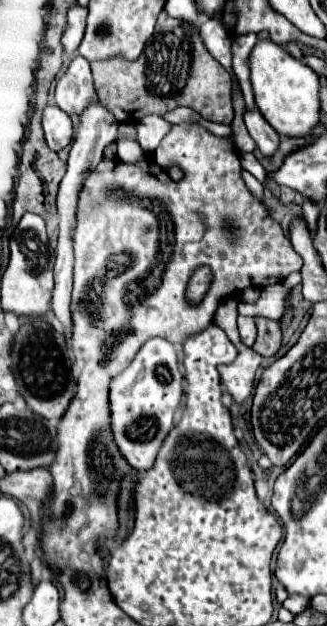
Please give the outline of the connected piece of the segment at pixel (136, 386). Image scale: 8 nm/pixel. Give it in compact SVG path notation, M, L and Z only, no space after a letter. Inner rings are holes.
M159 337L149 339L141 347L137 357L131 361L131 365L111 381L111 385L109 385L111 431L113 431L113 439L115 439L117 449L121 449L121 457L125 457L125 461L133 469L147 471L153 467L155 457L159 453L159 447L173 427L173 413L179 407L181 397L183 397L183 375L179 371L179 359L177 359L175 345L165 341L165 339L159 339Z

